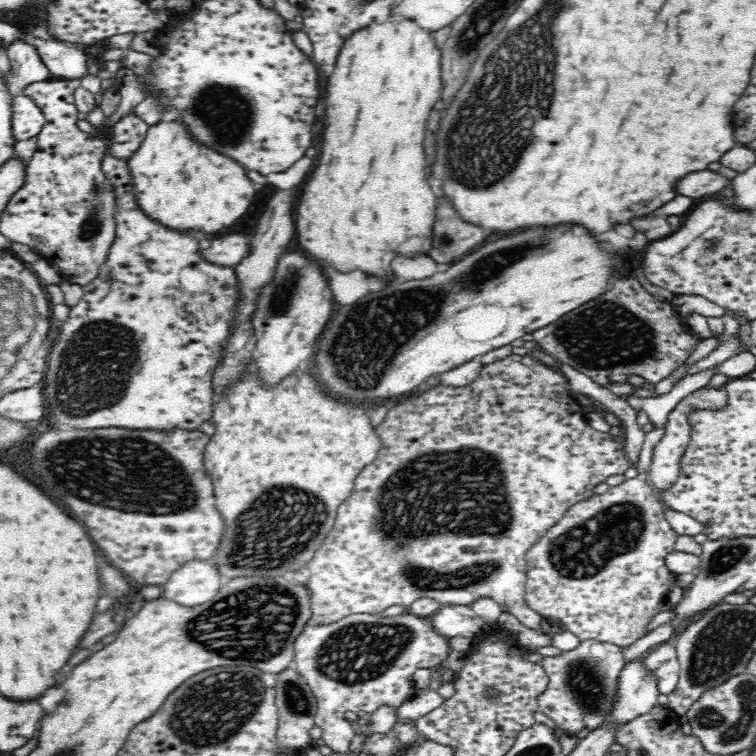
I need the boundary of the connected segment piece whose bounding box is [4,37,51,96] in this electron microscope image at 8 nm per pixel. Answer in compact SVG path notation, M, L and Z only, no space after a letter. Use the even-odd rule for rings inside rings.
M16 37L9 45L7 54L12 61L12 72L4 77L12 95L21 94L24 85L50 79L50 69L42 61L36 46L22 37Z

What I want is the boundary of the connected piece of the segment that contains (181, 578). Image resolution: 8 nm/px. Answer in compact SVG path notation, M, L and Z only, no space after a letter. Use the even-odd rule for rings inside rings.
M192 559L171 574L161 586L162 594L182 605L204 604L218 592L220 576L212 559Z

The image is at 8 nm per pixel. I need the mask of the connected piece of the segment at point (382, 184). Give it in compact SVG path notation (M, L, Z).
M392 14L384 22L368 24L366 28L354 30L350 36L344 39L341 44L336 62L333 64L333 71L326 80L326 120L328 125L324 132L324 158L318 160L318 166L314 168L304 192L302 200L296 212L296 232L300 244L316 258L330 262L340 272L350 272L354 268L362 268L366 272L384 276L390 272L390 260L396 254L414 254L420 250L422 254L429 254L432 222L434 222L434 210L436 210L436 196L428 186L428 166L426 166L426 154L424 154L424 136L426 136L426 122L434 108L434 104L441 97L442 76L442 51L438 48L438 42L434 34L420 24L416 24L414 18Z

